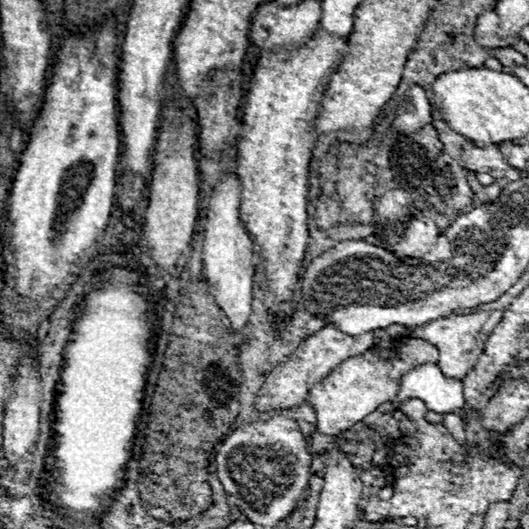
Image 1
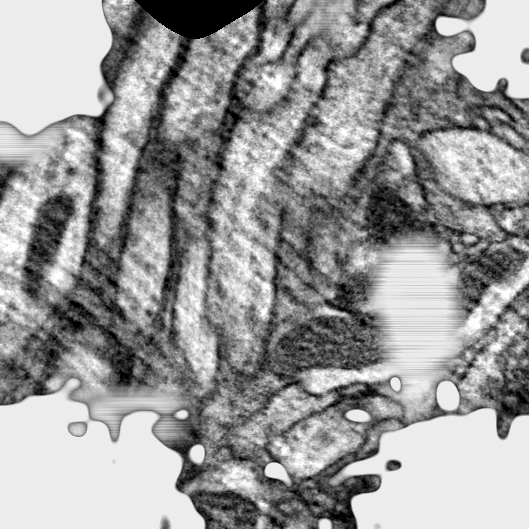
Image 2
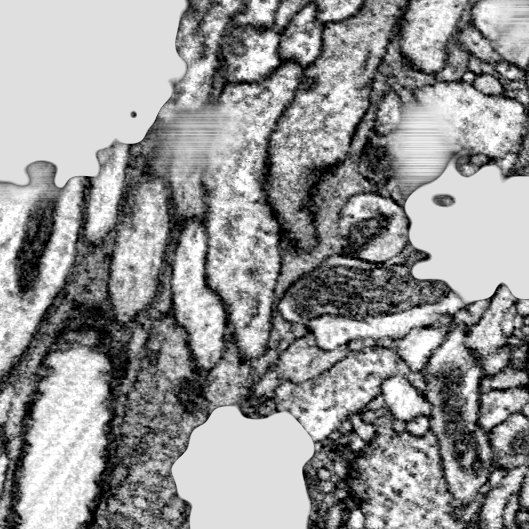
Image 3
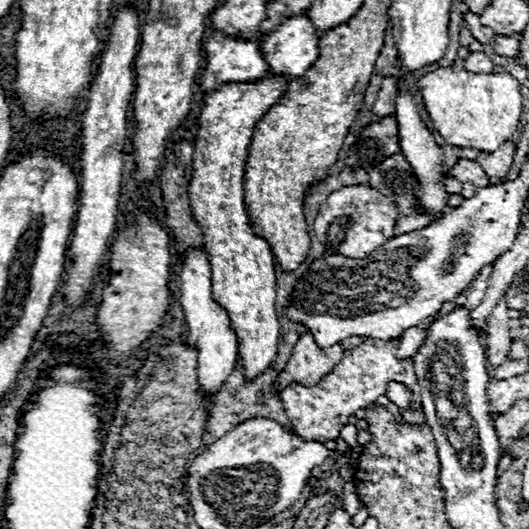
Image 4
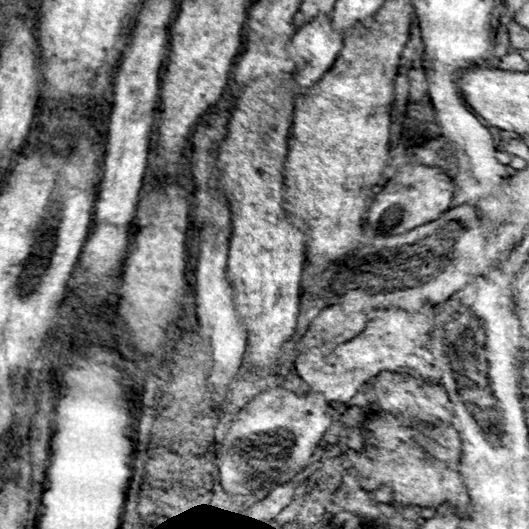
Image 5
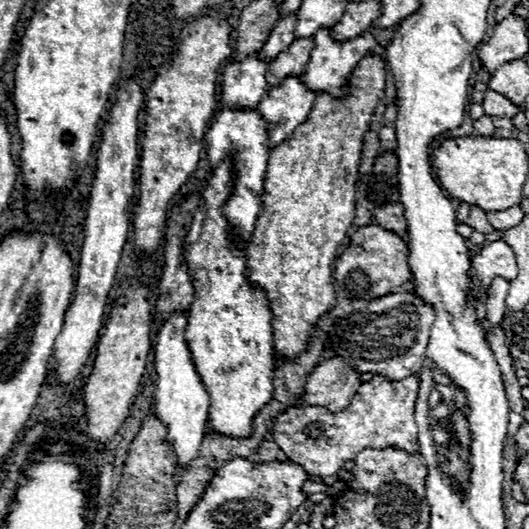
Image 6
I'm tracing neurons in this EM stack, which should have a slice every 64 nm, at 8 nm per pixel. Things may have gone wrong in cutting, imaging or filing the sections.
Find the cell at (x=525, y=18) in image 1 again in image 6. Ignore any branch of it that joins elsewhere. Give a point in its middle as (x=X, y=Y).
(x=510, y=41)

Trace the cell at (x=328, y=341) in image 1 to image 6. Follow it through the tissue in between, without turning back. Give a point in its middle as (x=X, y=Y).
(x=333, y=386)

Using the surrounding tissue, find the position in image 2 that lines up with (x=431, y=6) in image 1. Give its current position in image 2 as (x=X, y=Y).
(x=408, y=61)

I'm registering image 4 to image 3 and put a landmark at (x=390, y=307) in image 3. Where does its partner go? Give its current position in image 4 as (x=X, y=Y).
(x=376, y=305)

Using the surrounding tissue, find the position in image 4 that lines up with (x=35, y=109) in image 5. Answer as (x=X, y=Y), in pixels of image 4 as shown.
(x=7, y=151)

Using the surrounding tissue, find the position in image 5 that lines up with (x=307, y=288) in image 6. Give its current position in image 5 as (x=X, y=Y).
(x=339, y=231)

